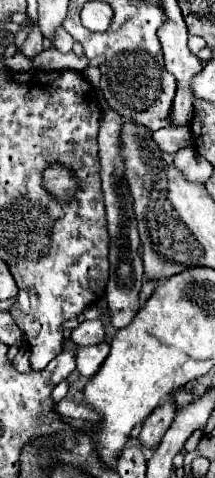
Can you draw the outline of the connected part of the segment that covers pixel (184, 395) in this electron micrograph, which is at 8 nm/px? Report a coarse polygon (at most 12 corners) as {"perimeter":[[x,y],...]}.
{"perimeter":[[185,386],[173,390],[175,408],[181,410],[193,400],[193,392]]}

